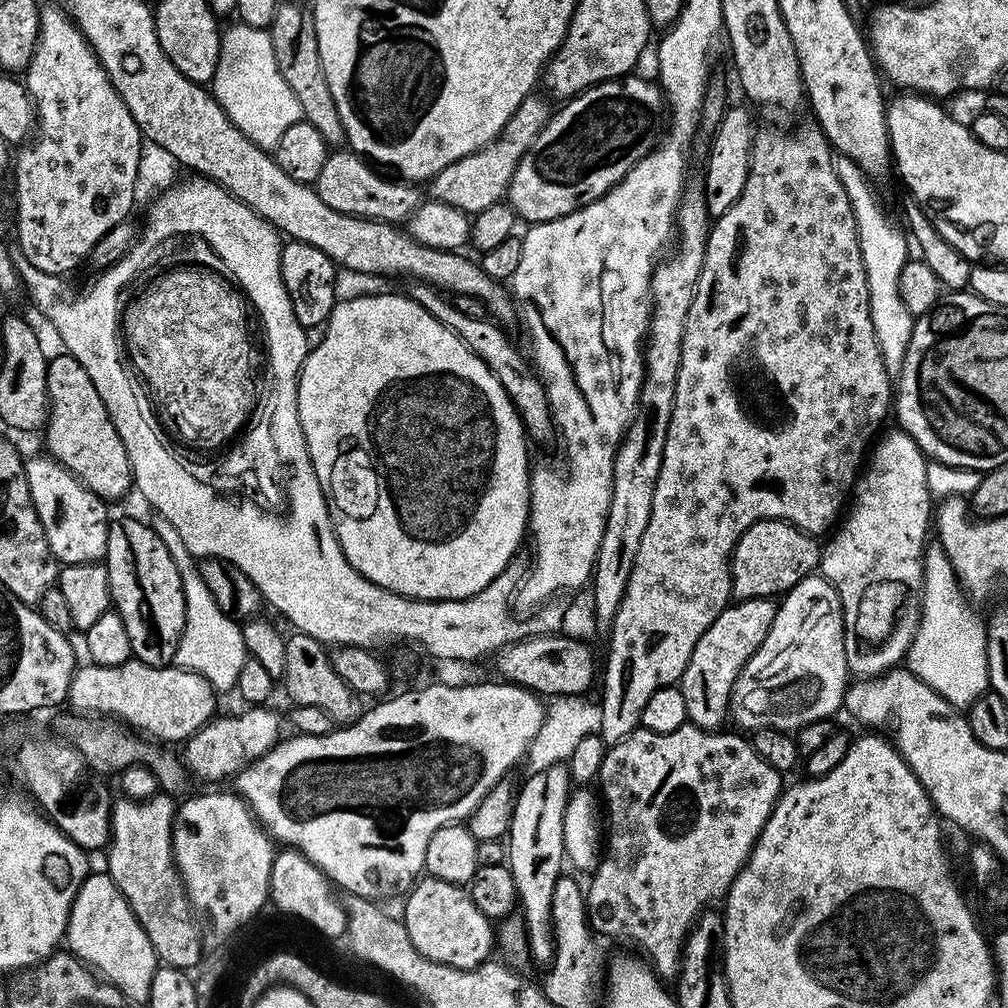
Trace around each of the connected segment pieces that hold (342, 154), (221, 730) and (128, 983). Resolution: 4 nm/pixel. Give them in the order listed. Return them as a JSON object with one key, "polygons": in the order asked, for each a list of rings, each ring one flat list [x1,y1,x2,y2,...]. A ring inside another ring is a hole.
{"polygons":[[[349,149,331,151,316,179,316,189,321,198,330,206,342,212,363,217,388,221,396,224,405,220,416,210,420,198,415,185,396,179,390,180,378,174,378,171,365,157]],[[252,706,234,716,213,717,185,741,182,756,189,771,204,780,220,780,240,769,243,762,260,759,281,737,282,722,268,706]],[[93,871,82,882,68,915,66,944,129,1002,147,1005,152,979,158,967,156,951,146,930,140,925,140,919,133,914,127,898,118,890,107,871]]]}

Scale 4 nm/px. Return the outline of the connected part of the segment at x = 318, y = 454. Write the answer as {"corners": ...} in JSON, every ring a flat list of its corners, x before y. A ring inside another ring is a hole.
{"corners":[[380,292,377,296,341,299,327,318,327,328,328,333,317,344,315,341,311,345,308,357,300,367,296,393,302,434,306,438,308,453,324,491,344,557,356,567,357,572,379,588,417,600,458,600,482,591,507,569,504,567,519,550,520,539,525,539,528,526,528,505,532,498,528,464,530,440,511,397,483,355,473,352,451,328,428,313,424,305,413,300,411,295,395,296,392,292]]}

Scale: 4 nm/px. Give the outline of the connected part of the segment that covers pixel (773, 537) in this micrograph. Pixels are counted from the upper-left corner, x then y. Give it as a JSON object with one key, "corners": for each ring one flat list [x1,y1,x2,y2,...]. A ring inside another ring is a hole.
{"corners":[[783,518,760,519,753,519,752,523,745,527,732,550,732,590,740,598,776,594,772,592,779,590,779,580,808,552,809,533,800,531,796,525,789,524]]}

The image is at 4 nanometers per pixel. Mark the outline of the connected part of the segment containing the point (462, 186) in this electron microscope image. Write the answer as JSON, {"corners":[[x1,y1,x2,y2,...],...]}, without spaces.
{"corners":[[533,90,526,98,522,98,520,105,510,114,500,133,491,141,450,162,431,177,431,195,439,200,447,201,456,208,461,208,465,214,481,212,483,208,503,201,522,154,532,145,536,135,548,123,550,107,548,108,547,98,549,97,539,96,538,93,539,91]]}

